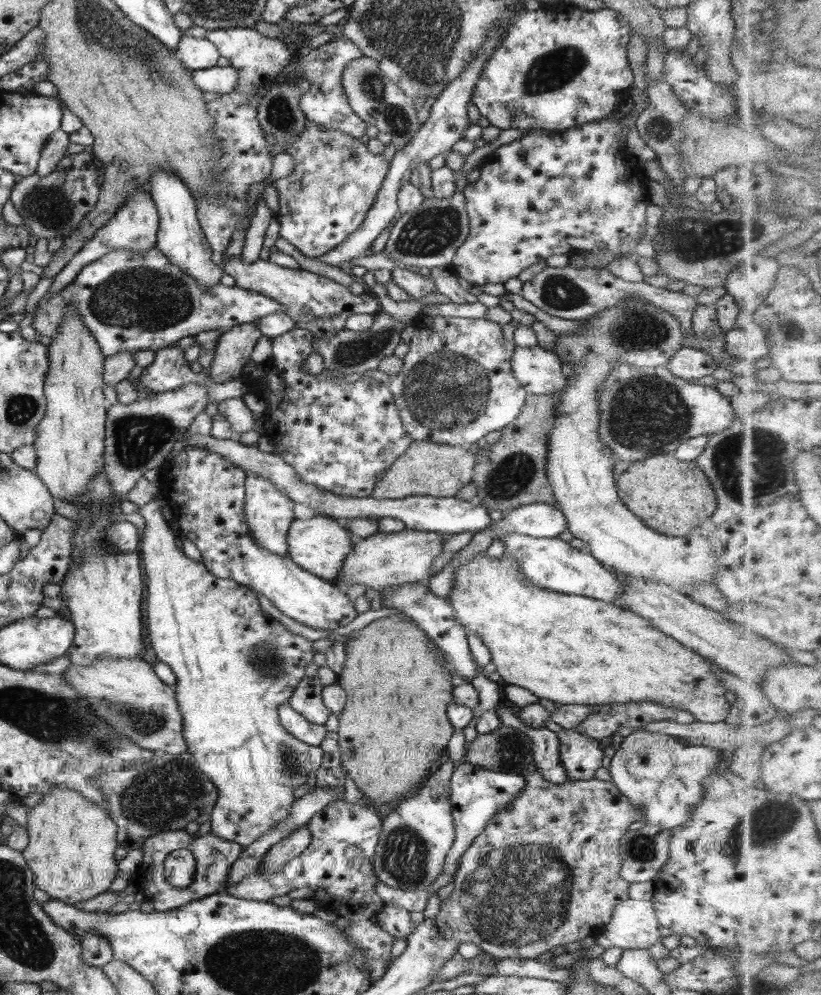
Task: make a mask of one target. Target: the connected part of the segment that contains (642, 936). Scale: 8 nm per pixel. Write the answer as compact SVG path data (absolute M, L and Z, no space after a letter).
M628 898L618 903L611 919L596 935L596 944L600 944L605 949L613 946L622 949L647 949L663 938L660 935L660 931L658 931L658 926L660 925L652 901L646 902L646 900L632 900Z

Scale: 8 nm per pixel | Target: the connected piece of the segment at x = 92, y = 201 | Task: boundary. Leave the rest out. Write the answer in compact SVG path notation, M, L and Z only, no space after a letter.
M80 152L60 159L58 168L48 176L26 176L12 187L12 204L18 215L24 219L22 228L28 228L29 234L48 241L55 235L68 237L80 227L84 216L96 205L100 189L104 183L104 164L92 154Z

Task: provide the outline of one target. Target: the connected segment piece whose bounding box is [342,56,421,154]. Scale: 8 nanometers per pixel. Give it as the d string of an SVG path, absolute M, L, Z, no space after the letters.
M368 56L352 60L342 73L342 87L351 110L368 125L376 126L379 132L390 135L391 144L398 154L420 130L414 99L407 96L390 78L382 76L376 60Z

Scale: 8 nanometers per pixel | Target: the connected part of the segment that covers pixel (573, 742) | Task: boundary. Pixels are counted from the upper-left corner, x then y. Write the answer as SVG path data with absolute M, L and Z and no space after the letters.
M563 728L558 735L560 761L572 780L590 780L602 768L604 747L602 741L584 736L575 729Z

